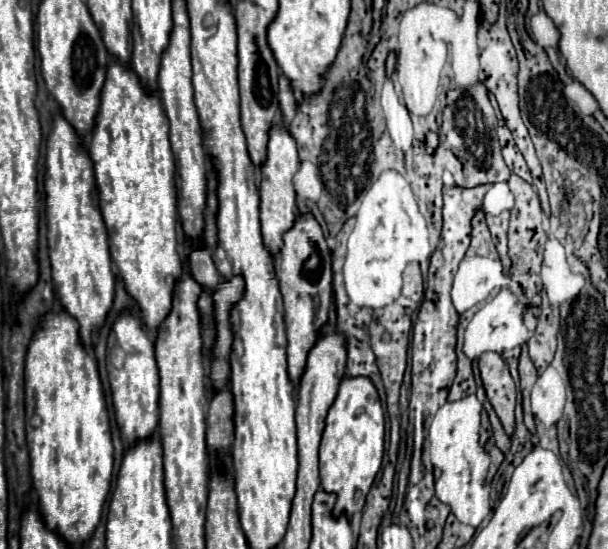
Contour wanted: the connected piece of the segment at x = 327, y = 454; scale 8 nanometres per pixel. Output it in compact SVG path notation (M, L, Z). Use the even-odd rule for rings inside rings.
M344 377L332 403L326 429L320 443L320 479L322 489L336 495L336 505L332 515L340 517L346 515L352 519L354 513L360 513L366 495L374 483L376 473L380 471L384 455L384 413L380 407L380 399L376 387L366 377ZM358 409L364 413L358 417Z

